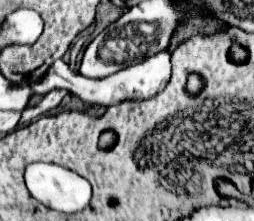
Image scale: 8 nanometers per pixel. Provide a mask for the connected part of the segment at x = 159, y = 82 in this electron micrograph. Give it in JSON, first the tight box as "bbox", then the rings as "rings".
{"bbox":[32,49,172,107],"rings":[[[166,49],[144,59],[142,63],[130,65],[130,67],[126,67],[126,69],[122,69],[122,71],[110,75],[110,77],[104,77],[104,79],[86,79],[80,73],[72,71],[68,67],[68,63],[64,63],[60,59],[56,63],[52,63],[50,69],[36,83],[32,83],[32,93],[34,95],[46,95],[54,89],[66,89],[68,93],[78,95],[84,103],[108,107],[108,105],[116,105],[116,103],[126,101],[126,99],[150,99],[150,97],[158,95],[168,85],[170,75],[172,75],[172,65],[170,65],[170,53]]]}

